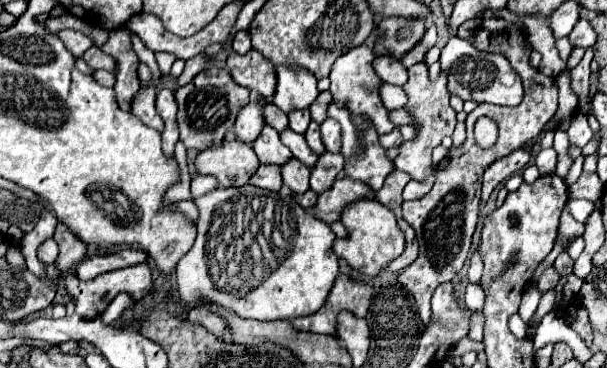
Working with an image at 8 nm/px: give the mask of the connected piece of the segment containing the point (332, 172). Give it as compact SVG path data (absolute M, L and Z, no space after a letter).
M323 153L317 165L311 169L311 189L315 193L325 193L343 171L345 159L341 153Z

